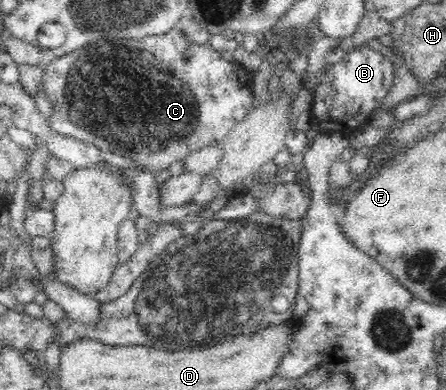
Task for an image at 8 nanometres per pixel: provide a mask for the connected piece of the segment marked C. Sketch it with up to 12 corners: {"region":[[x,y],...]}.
{"region":[[177,25],[42,68],[53,132],[163,171],[253,108]]}

